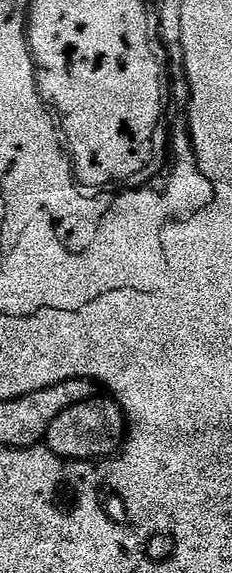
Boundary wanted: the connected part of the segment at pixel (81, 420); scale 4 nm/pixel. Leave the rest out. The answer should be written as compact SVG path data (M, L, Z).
M92 398L65 410L49 426L45 444L53 454L72 462L98 462L120 451L125 440L124 409L118 399L99 399Z

